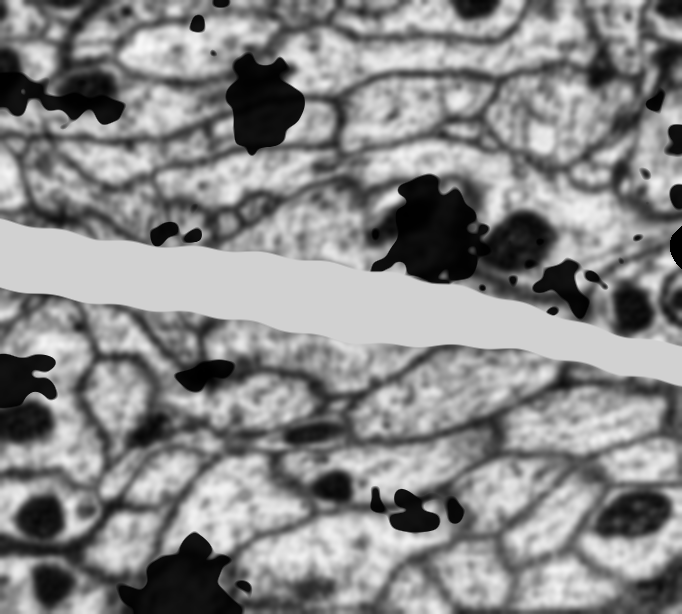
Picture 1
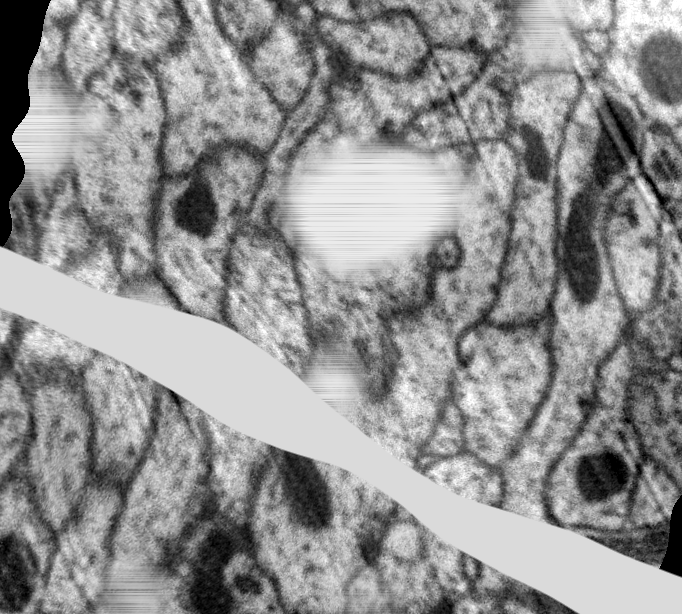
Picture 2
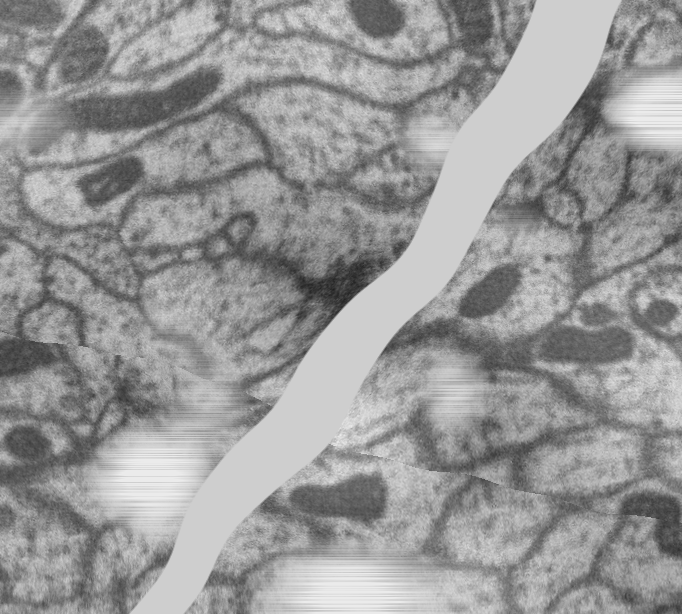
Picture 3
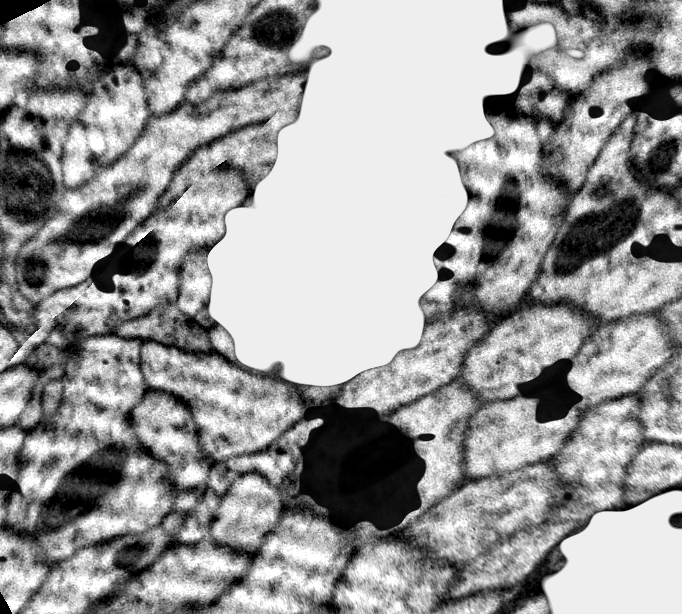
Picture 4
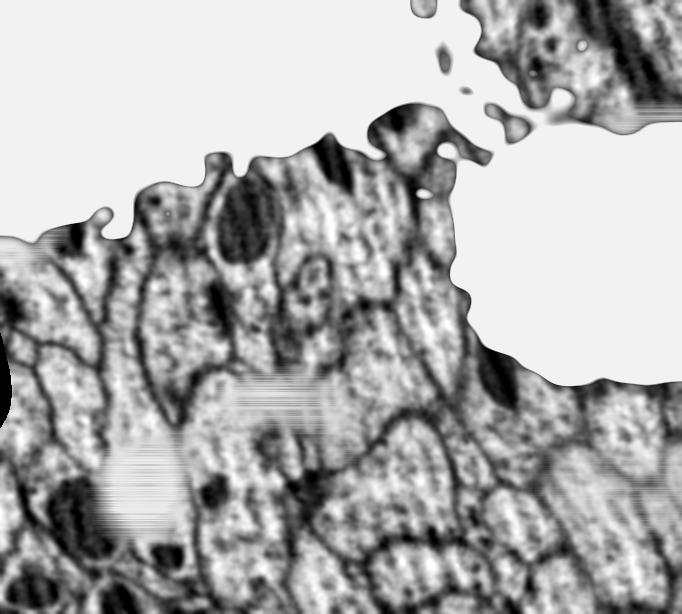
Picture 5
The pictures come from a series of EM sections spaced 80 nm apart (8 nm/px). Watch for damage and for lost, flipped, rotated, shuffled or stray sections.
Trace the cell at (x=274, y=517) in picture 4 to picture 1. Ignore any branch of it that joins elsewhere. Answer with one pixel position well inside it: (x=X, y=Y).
(x=166, y=476)

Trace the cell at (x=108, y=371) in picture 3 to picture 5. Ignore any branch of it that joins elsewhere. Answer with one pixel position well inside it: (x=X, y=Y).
(x=409, y=572)

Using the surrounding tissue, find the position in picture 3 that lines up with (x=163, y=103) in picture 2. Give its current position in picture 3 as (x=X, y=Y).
(x=278, y=558)

